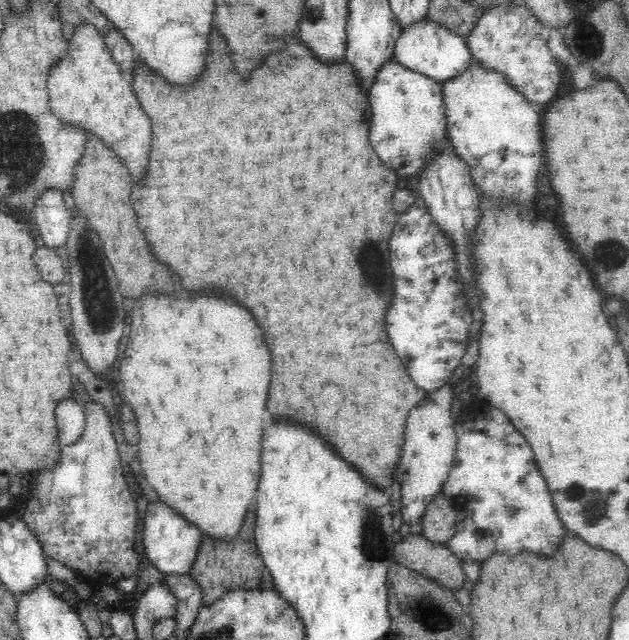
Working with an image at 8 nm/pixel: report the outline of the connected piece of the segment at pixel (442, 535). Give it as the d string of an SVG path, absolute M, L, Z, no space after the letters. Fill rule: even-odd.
M440 492L426 506L420 523L422 535L427 540L446 544L456 533L456 514L446 510L452 509L451 504L444 502L446 500L449 500L449 496Z

